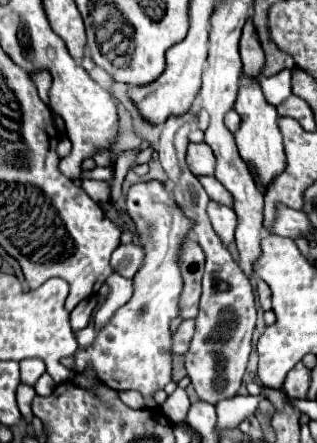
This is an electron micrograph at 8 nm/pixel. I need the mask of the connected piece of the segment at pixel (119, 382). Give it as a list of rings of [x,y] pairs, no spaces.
[[[155,179],[141,181],[129,189],[127,213],[137,227],[137,237],[145,253],[143,267],[133,277],[133,297],[101,331],[97,331],[97,337],[89,349],[77,349],[73,371],[79,373],[93,367],[101,383],[115,391],[135,389],[145,397],[145,405],[155,409],[157,403],[151,399],[151,395],[171,381],[173,337],[169,325],[181,315],[179,297],[183,289],[179,257],[183,251],[183,241],[195,229],[195,221],[183,213],[167,187]]]

